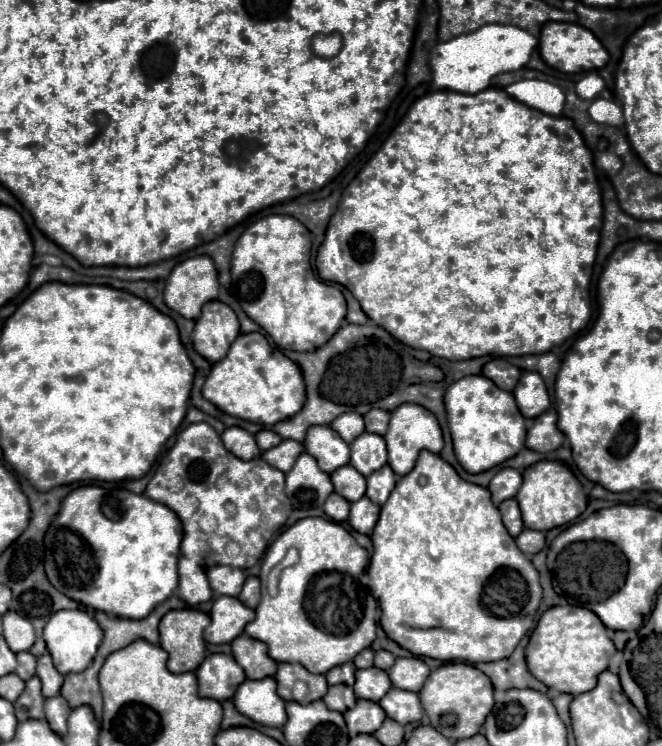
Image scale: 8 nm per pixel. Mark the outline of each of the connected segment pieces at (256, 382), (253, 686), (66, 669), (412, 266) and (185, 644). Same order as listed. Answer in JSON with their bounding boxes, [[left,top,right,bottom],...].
[[202,332,304,426],[232,680,286,728],[44,610,102,676],[316,84,604,360],[160,608,208,672]]

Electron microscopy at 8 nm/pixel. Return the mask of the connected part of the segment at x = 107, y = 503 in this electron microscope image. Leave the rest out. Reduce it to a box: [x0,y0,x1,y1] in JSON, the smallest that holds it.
[46,486,182,620]

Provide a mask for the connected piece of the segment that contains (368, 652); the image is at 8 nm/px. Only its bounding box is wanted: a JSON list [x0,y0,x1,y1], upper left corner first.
[354,648,374,668]

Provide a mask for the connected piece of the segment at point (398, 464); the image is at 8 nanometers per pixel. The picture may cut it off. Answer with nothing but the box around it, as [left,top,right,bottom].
[384,404,444,476]

